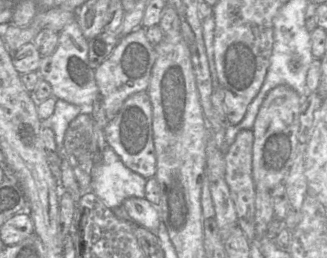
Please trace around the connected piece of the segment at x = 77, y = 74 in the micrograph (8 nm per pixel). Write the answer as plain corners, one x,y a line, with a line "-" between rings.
74,19
59,32
55,51
48,56
41,57
37,72
50,84
54,98
81,108
92,108
93,103
100,96
94,70
89,66
88,40
83,36
78,22

